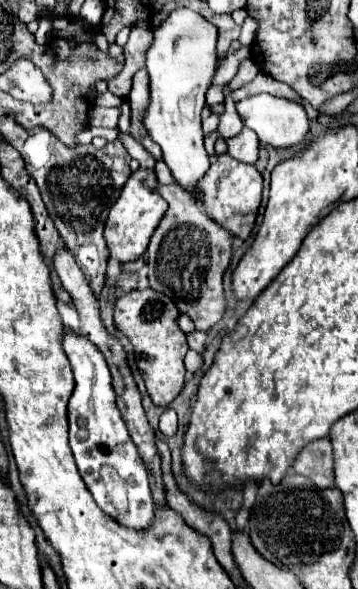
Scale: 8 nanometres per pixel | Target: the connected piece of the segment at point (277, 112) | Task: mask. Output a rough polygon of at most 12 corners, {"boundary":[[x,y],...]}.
{"boundary":[[259,94],[235,106],[261,144],[297,146],[309,118],[297,102]]}

